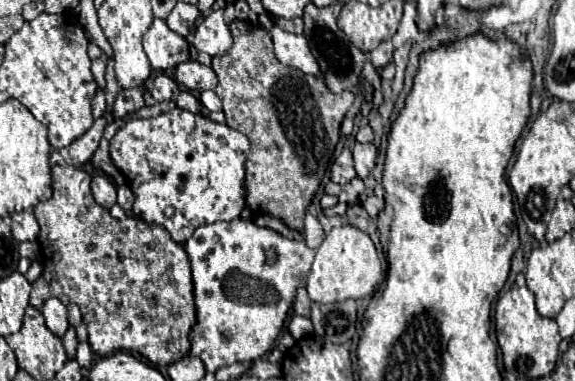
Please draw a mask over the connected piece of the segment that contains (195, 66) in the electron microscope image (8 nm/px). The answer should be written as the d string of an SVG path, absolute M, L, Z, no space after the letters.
M185 61L185 63L177 65L175 79L177 79L177 83L181 83L185 89L189 89L193 93L201 93L201 91L217 87L215 71L197 61Z

